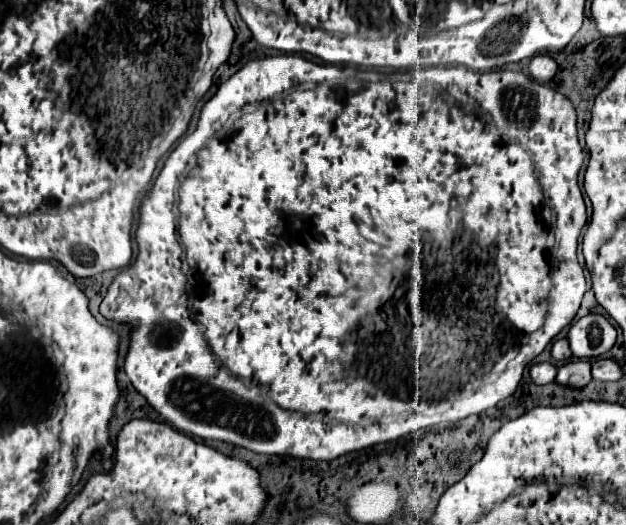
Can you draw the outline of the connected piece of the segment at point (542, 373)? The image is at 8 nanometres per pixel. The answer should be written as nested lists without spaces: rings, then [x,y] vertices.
[[[537,363],[531,367],[531,379],[537,385],[547,385],[553,383],[557,375],[557,367],[553,363]]]

